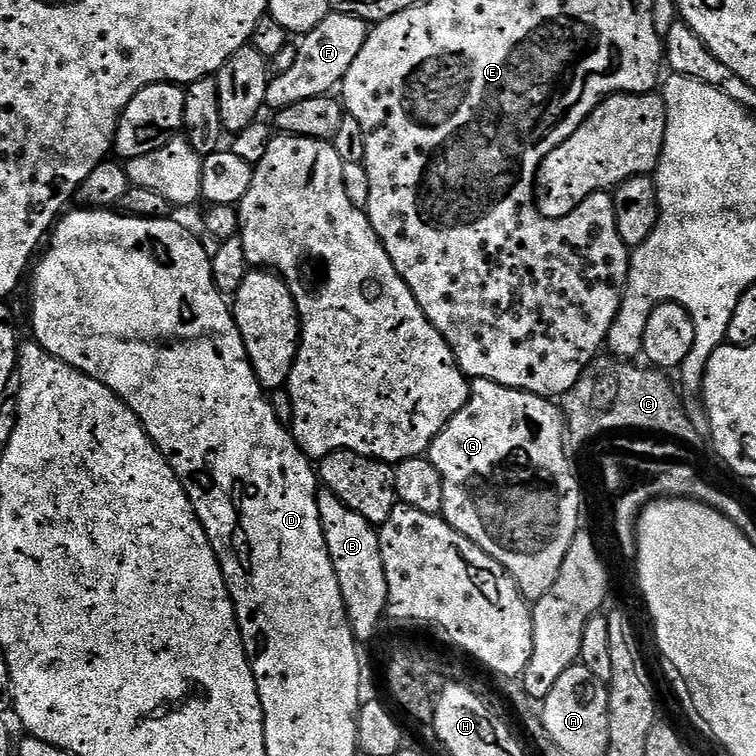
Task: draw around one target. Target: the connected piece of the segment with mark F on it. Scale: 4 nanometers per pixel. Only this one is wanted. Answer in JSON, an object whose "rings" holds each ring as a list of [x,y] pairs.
{"rings":[[[329,11],[328,16],[322,18],[318,26],[314,26],[314,30],[303,33],[301,40],[304,41],[299,41],[290,70],[269,79],[265,105],[275,110],[292,106],[294,102],[302,102],[305,98],[318,98],[335,93],[343,85],[346,70],[350,70],[362,46],[366,46],[369,31],[369,21],[345,12]]]}

